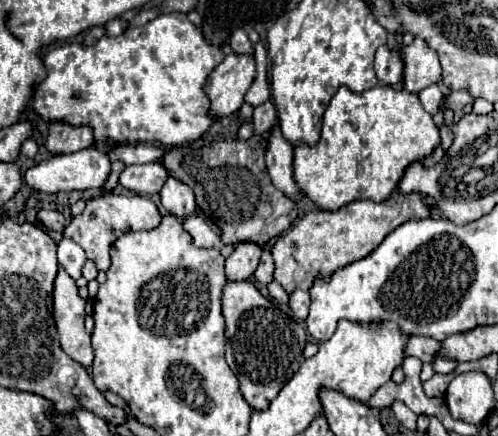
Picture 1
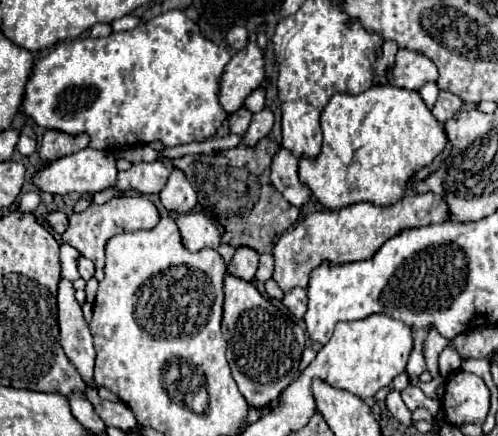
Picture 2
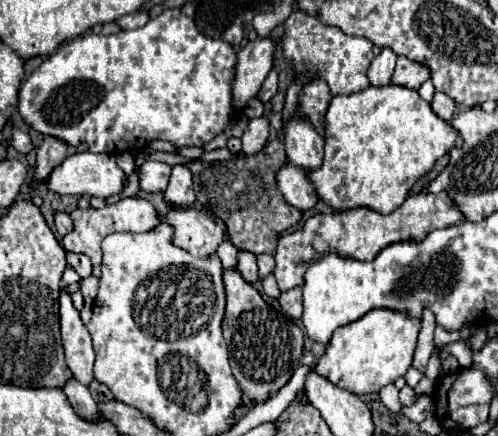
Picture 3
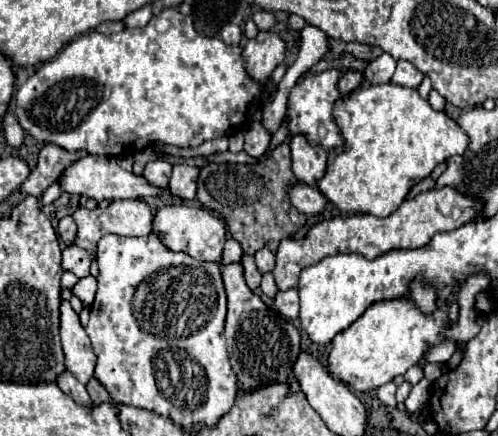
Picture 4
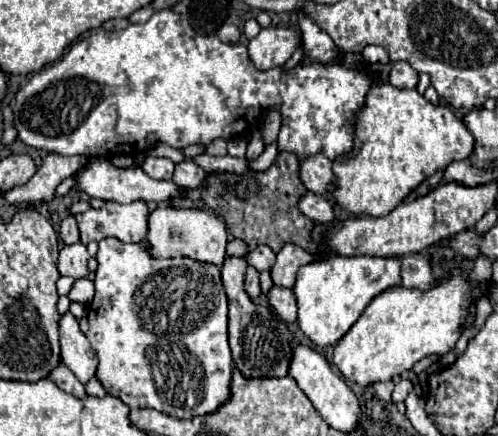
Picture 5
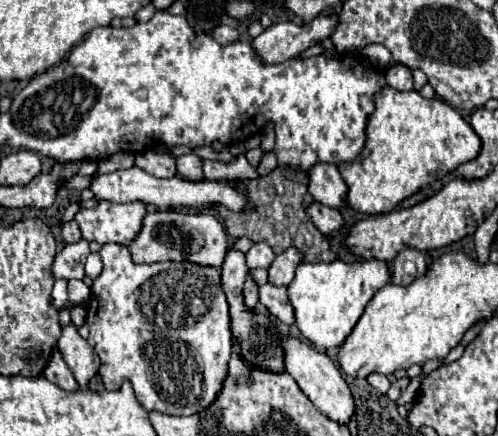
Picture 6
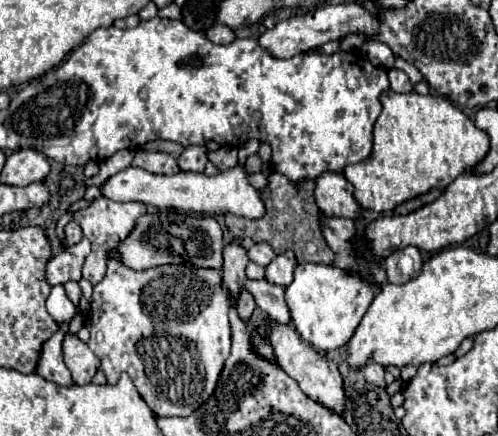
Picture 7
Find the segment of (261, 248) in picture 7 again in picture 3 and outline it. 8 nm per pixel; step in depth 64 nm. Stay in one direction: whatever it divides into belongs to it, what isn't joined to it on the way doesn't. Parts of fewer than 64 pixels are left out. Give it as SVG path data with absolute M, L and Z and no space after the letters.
M260 254L258 256L258 278L266 278L274 270L274 258L270 254Z

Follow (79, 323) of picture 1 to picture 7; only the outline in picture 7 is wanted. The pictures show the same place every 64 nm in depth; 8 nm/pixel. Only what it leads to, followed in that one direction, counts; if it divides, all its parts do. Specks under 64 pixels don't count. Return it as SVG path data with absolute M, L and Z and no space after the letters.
M70 332L62 340L62 352L64 352L64 362L72 372L72 380L78 386L88 384L100 366L98 356L88 348L86 342L82 342L76 334Z

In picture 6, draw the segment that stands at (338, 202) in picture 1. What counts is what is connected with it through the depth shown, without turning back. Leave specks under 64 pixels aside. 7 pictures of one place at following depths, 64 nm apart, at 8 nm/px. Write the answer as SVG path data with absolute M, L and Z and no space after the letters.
M384 86L374 96L374 112L366 124L364 156L338 164L348 186L346 204L364 214L392 212L404 198L436 178L448 178L452 170L480 152L480 138L472 126L444 100L426 100L416 90L400 92Z

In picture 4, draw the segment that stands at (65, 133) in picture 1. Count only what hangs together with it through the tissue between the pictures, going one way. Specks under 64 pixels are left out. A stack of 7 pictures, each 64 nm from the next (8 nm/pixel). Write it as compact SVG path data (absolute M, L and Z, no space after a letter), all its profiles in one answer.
M46 144L40 150L40 162L38 166L30 172L28 180L20 186L22 192L32 194L36 198L40 198L44 194L44 190L54 184L58 180L58 176L78 158L82 158L84 154L72 154L72 152L64 152L64 148L56 148L56 144Z

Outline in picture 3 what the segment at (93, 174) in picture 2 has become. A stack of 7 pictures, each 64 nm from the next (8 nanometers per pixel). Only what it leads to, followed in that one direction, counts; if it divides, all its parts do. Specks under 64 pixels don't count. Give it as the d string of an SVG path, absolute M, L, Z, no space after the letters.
M88 150L68 156L44 180L44 186L56 194L78 194L78 196L100 196L100 198L110 198L114 194L120 194L124 190L124 184L126 184L126 174L118 168L114 154L94 154Z

